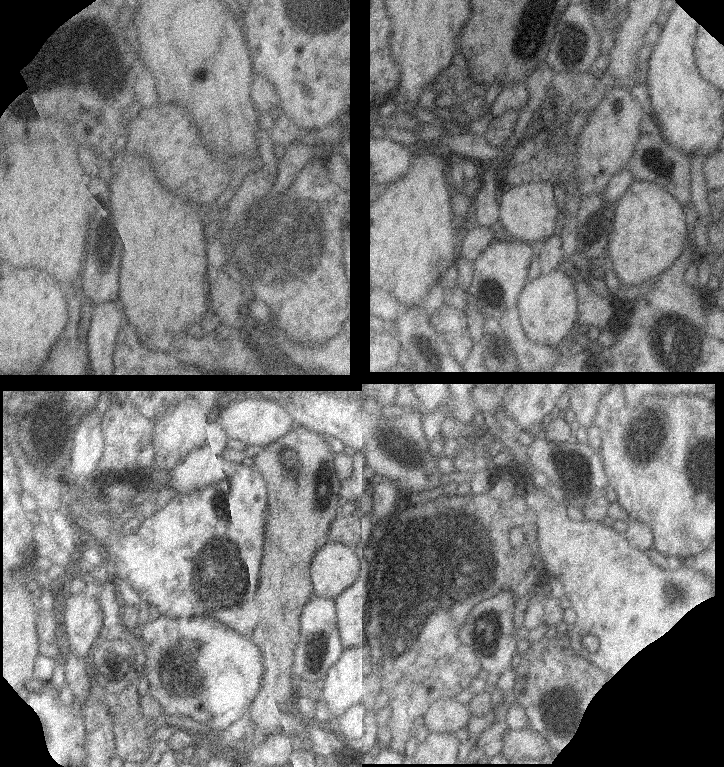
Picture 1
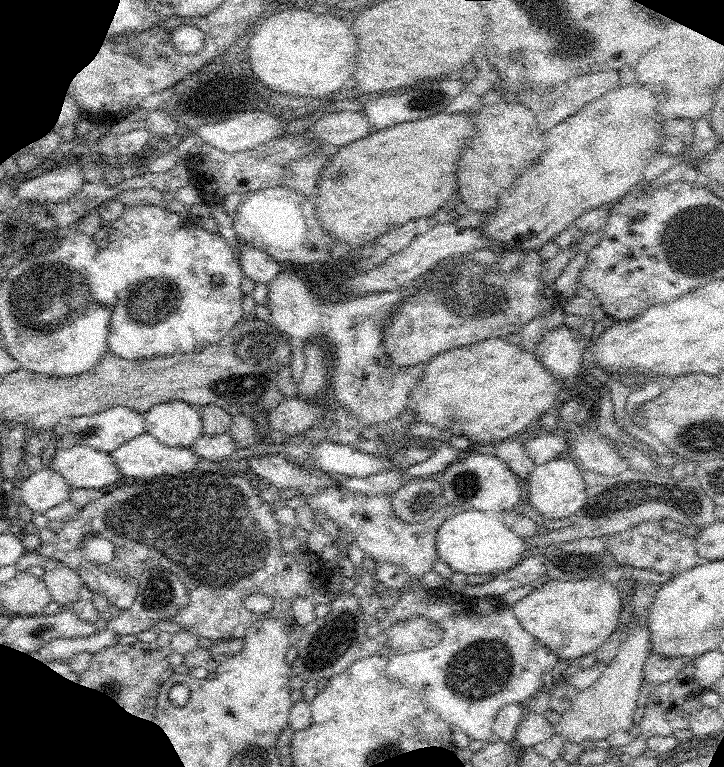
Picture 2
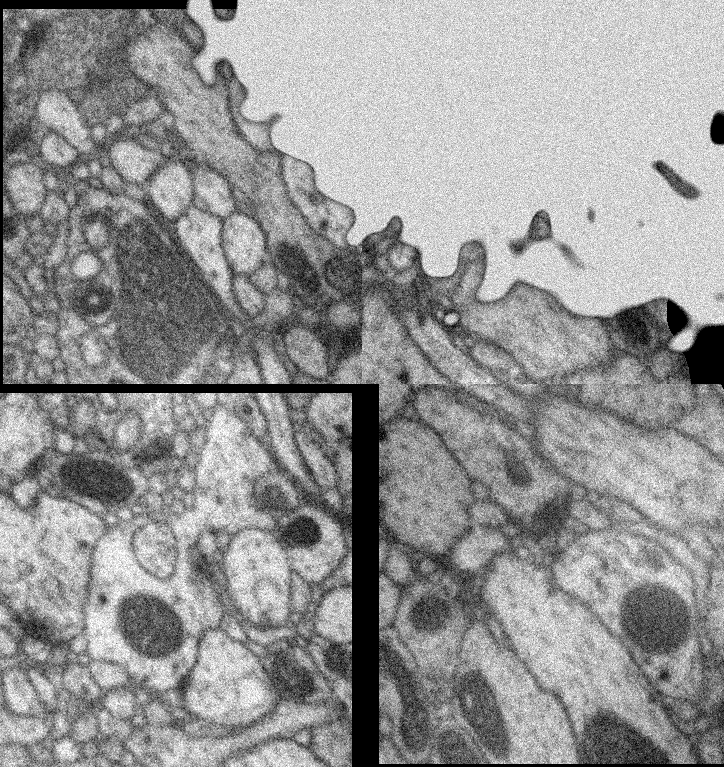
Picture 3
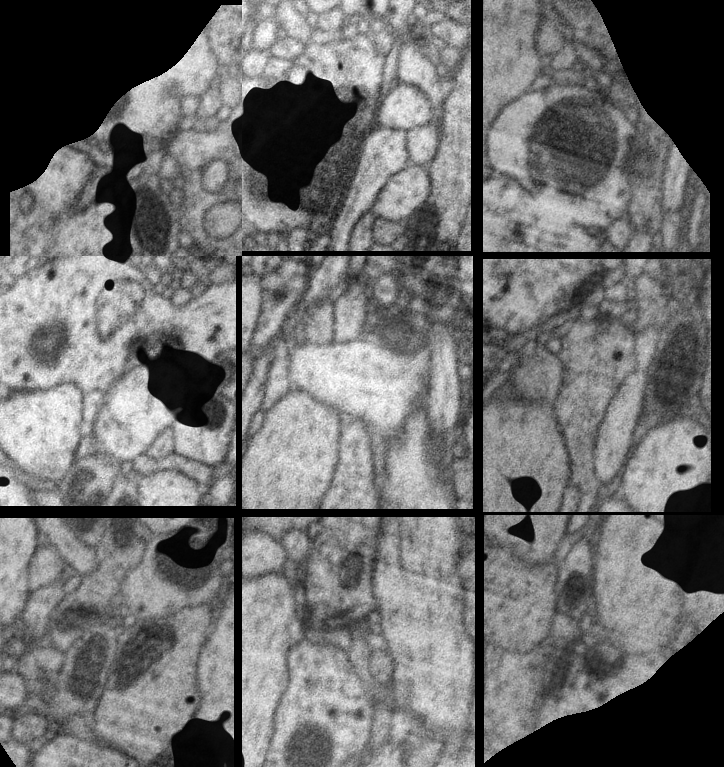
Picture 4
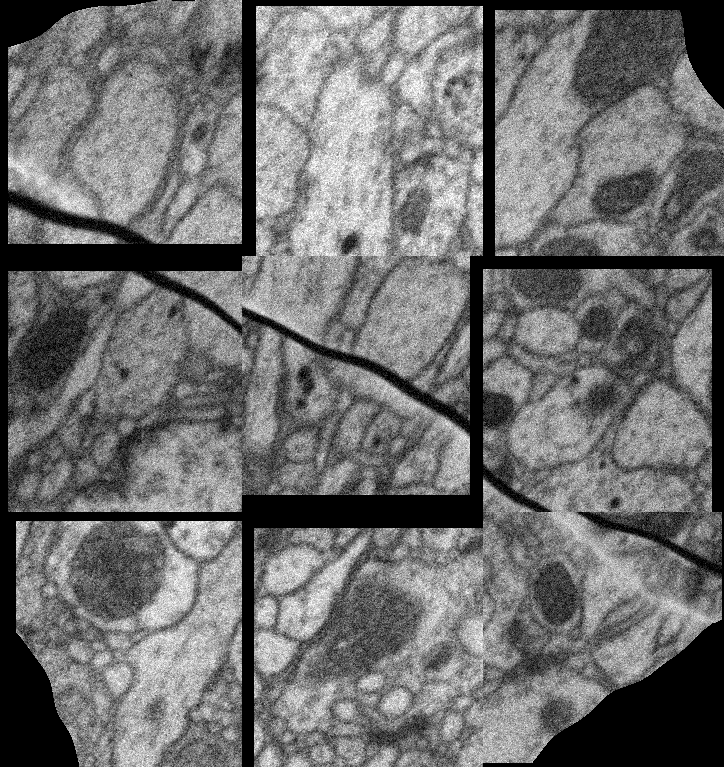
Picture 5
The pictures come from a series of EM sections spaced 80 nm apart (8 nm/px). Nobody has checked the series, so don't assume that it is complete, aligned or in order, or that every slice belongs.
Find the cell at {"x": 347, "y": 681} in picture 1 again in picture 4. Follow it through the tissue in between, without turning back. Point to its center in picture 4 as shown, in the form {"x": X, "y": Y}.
{"x": 404, "y": 107}

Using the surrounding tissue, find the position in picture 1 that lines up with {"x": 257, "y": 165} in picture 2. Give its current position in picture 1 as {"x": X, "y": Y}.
{"x": 129, "y": 431}

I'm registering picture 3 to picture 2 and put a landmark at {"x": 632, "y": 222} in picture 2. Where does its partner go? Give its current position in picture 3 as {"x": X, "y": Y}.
{"x": 643, "y": 550}

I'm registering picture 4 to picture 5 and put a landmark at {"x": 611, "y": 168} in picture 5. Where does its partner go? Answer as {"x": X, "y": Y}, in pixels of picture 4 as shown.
{"x": 165, "y": 668}

